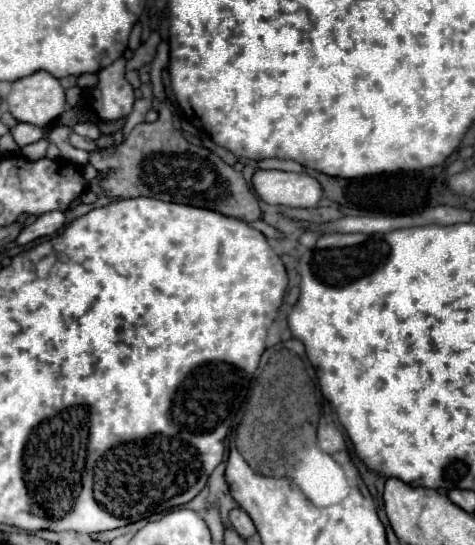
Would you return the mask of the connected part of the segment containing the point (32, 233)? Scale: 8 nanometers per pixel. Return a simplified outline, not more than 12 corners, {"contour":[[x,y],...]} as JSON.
{"contour":[[48,212],[20,232],[24,246],[52,236],[64,226],[64,212]]}

